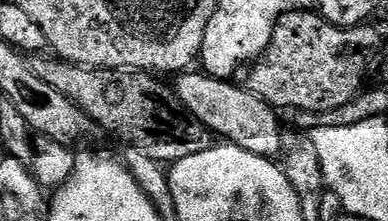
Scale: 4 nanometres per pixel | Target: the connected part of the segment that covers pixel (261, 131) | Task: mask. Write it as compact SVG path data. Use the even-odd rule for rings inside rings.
M183 72L174 79L173 89L179 97L179 103L191 115L206 126L212 135L221 137L232 146L245 148L245 152L253 152L262 158L274 159L283 150L284 129L281 118L267 102L252 94L250 89L231 86L230 81L222 78L213 78L202 72ZM279 116L279 118L278 118ZM276 153L276 154L275 154Z

